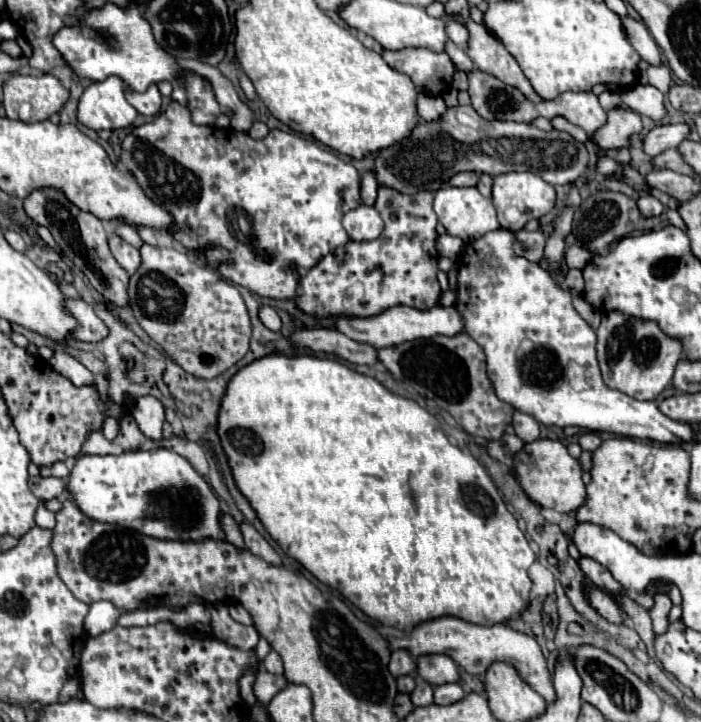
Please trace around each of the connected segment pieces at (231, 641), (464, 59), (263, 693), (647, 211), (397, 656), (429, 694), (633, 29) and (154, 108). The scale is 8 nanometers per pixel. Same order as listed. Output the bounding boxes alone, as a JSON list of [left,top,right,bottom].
[[210,602,258,650],[445,40,473,73],[254,670,288,706],[638,192,666,216],[390,650,416,676],[410,678,434,706],[622,18,660,64],[126,84,162,116]]

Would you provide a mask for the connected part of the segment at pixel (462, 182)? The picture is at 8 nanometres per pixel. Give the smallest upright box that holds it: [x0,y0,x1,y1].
[450,172,480,186]

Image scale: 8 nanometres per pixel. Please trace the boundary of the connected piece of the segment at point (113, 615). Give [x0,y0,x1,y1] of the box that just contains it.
[84,602,122,636]

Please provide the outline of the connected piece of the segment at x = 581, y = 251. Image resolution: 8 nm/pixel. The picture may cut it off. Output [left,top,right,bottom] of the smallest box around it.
[565,242,592,270]

